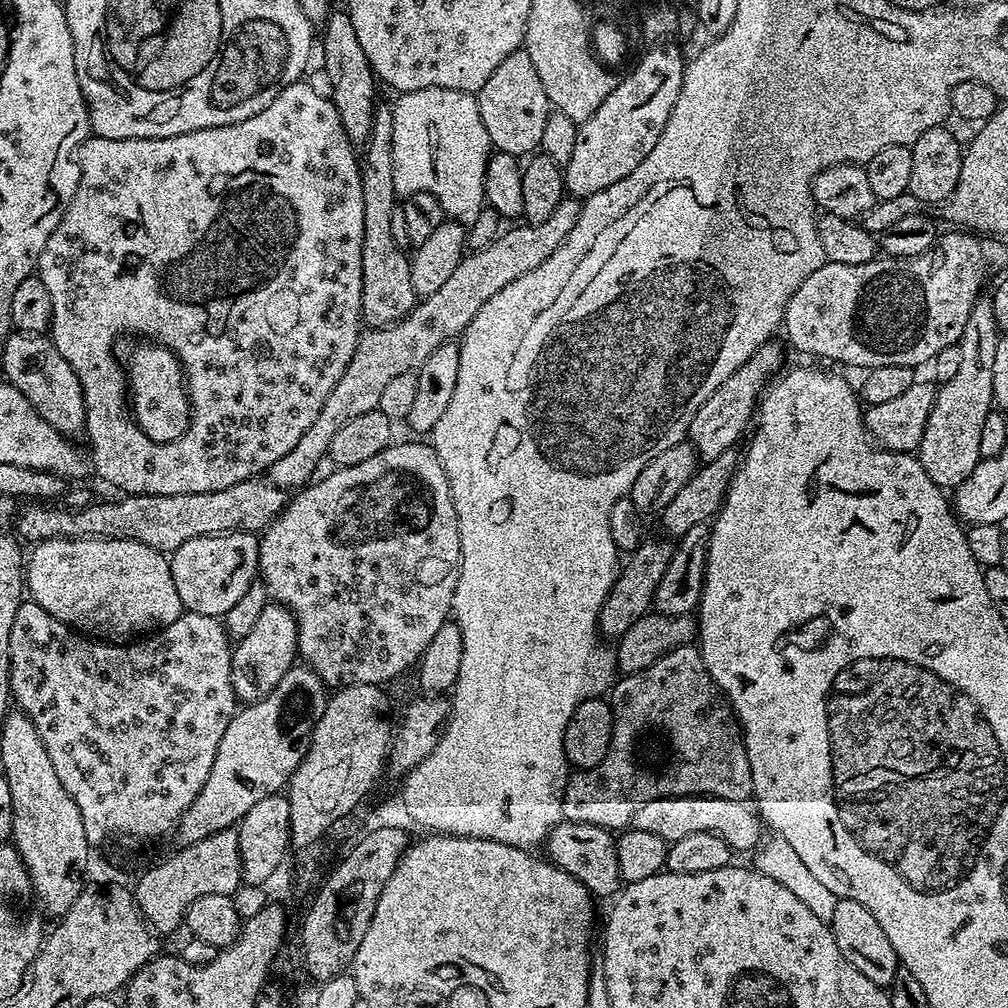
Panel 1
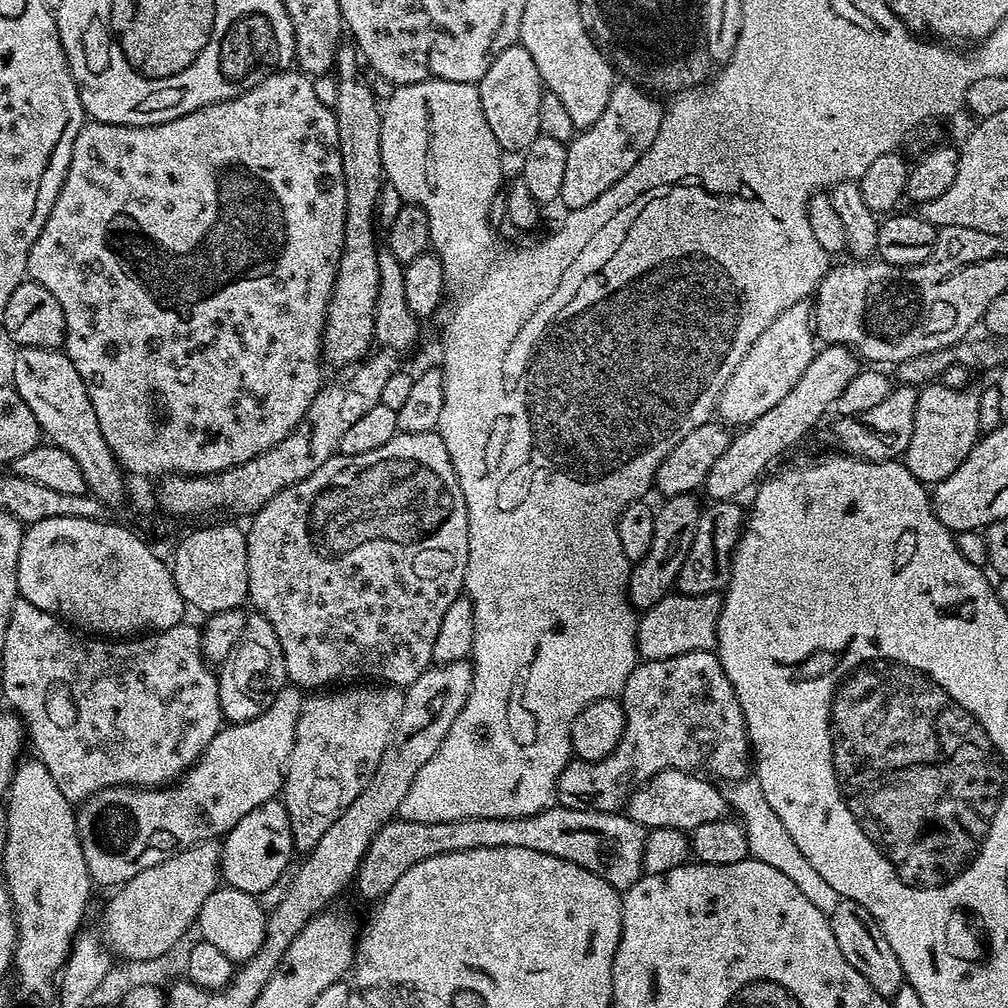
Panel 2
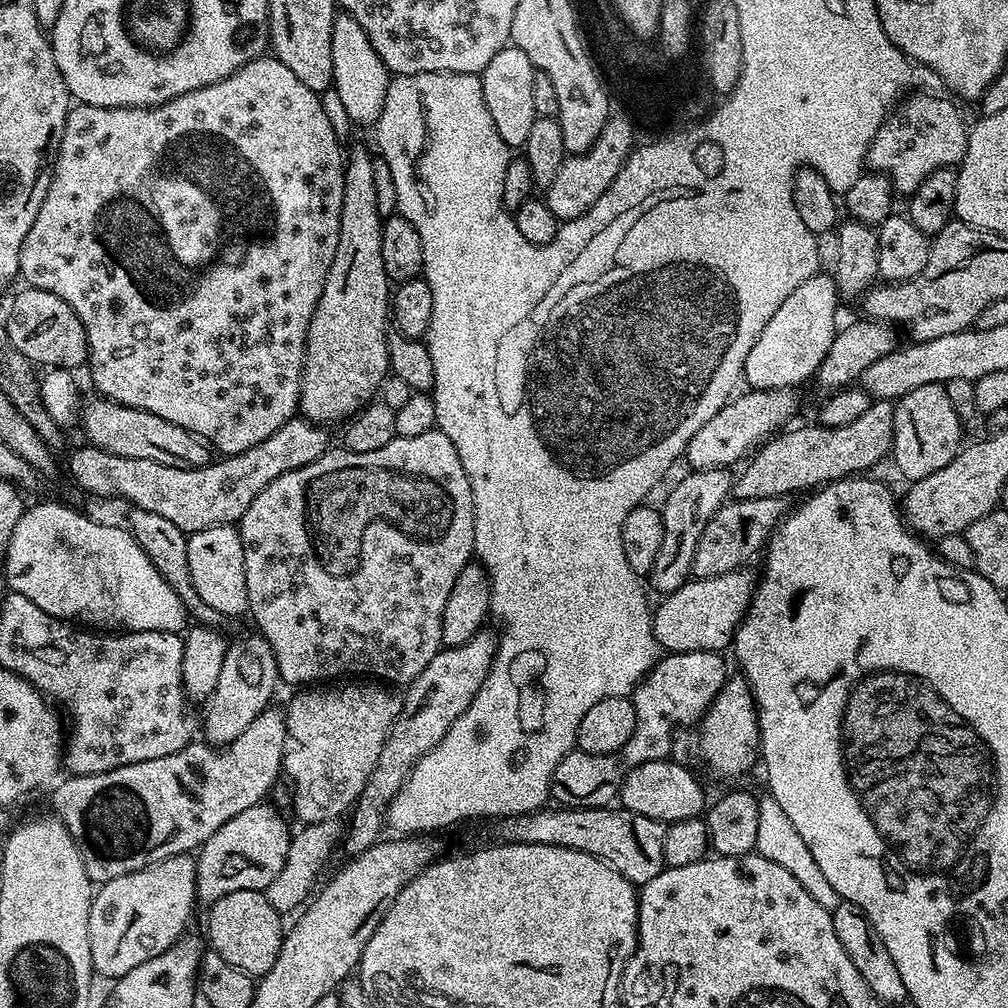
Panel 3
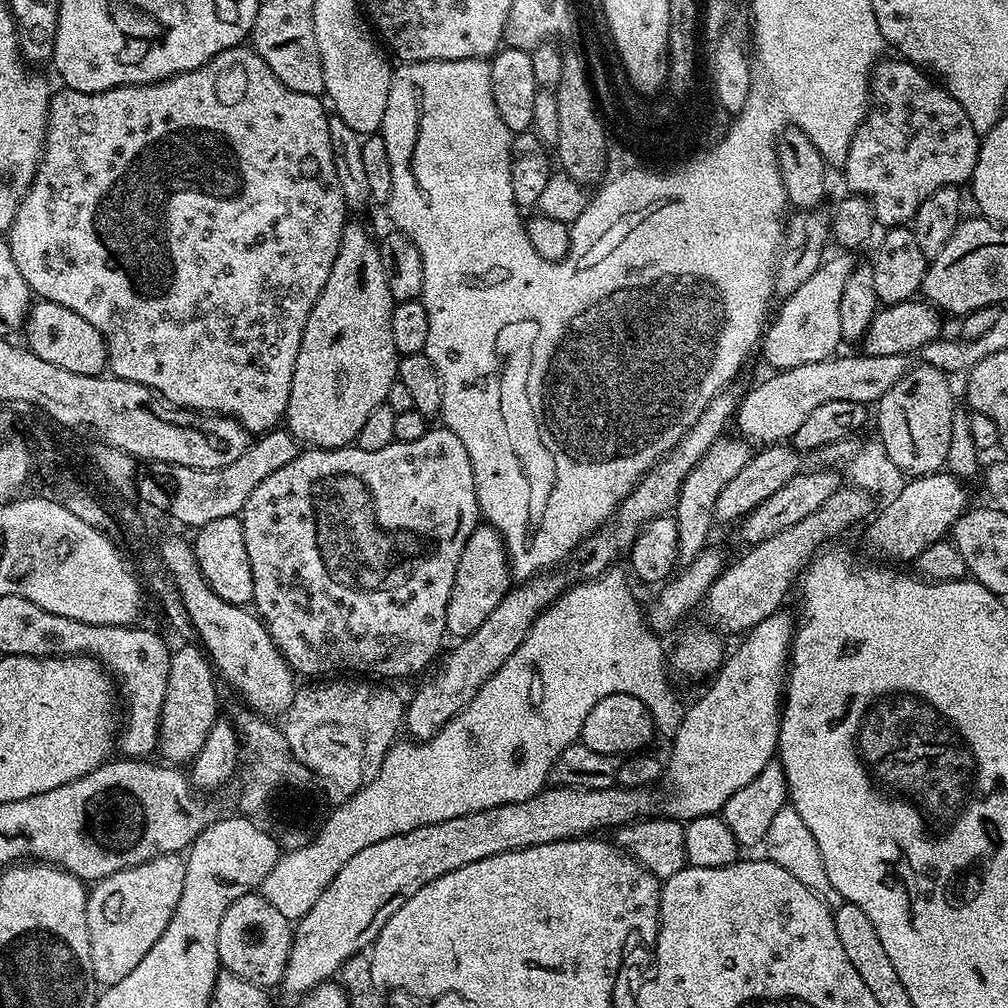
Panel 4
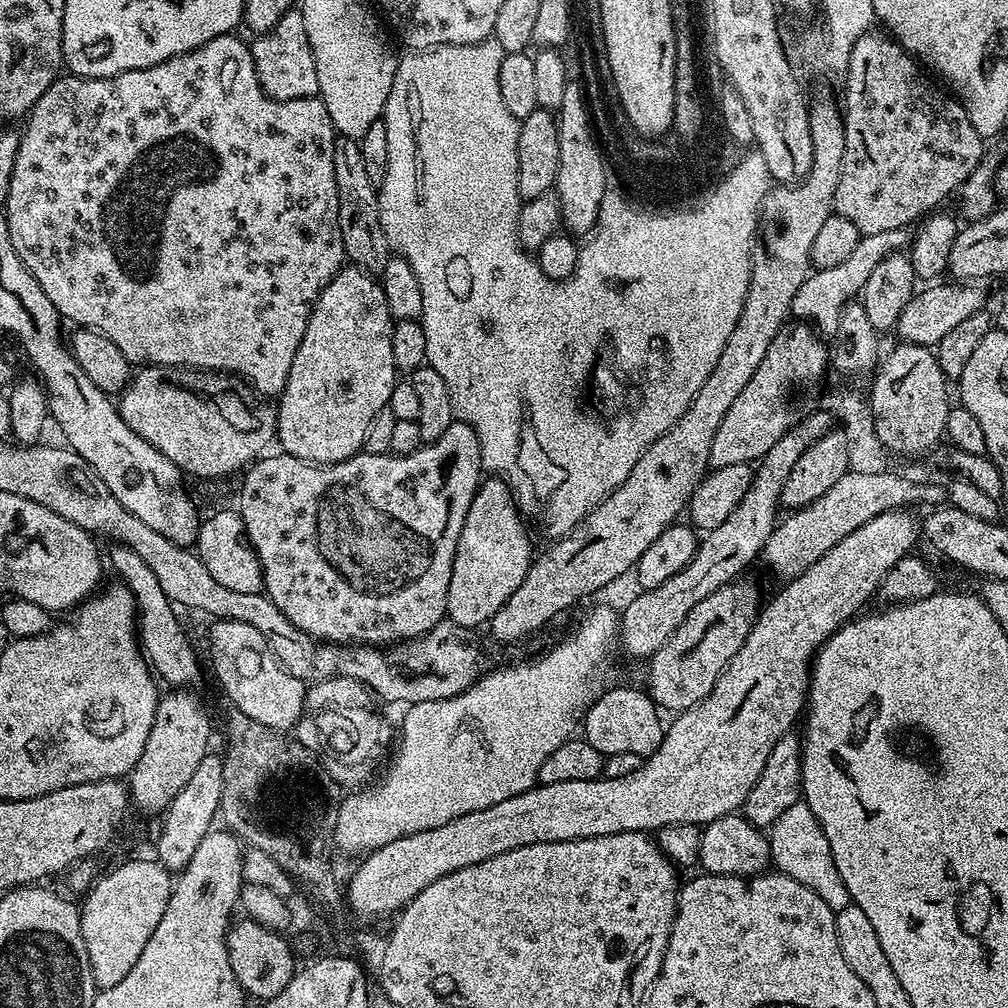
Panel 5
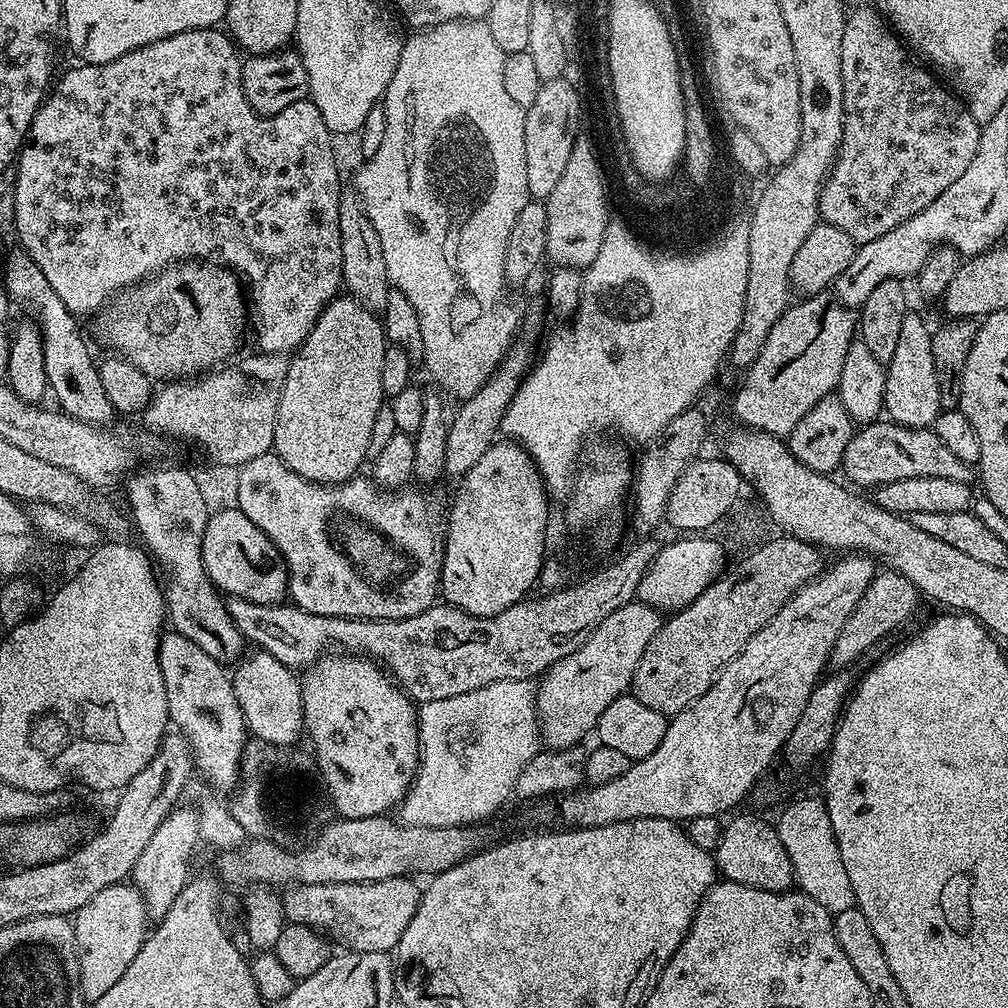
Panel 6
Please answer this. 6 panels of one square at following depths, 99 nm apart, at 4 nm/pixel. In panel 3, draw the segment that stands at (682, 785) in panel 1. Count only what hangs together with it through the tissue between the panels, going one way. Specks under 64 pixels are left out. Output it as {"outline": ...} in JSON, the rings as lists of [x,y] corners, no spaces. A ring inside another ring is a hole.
{"outline":[[[674,652],[657,659],[648,675],[638,685],[639,695],[652,700],[635,701],[636,721],[634,734],[617,752],[605,756],[573,750],[554,766],[550,796],[565,808],[603,808],[611,805],[620,795],[624,776],[642,762],[665,759],[672,750],[672,731],[681,726],[696,726],[704,719],[708,707],[722,690],[726,679],[725,657],[719,652]]]}

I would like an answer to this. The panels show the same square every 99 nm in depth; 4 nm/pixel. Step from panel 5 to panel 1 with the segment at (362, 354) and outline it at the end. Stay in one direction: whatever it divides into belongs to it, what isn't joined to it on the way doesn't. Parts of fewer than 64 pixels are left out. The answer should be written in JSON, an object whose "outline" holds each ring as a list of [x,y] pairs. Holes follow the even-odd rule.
{"outline":[[[333,10],[322,25],[324,31],[324,62],[322,68],[330,76],[333,96],[332,105],[338,110],[338,118],[342,118],[342,130],[350,138],[354,146],[363,146],[368,142],[368,135],[374,124],[374,114],[378,107],[376,88],[378,81],[366,53],[358,42],[358,34],[354,30],[354,22],[350,22],[347,11]]]}

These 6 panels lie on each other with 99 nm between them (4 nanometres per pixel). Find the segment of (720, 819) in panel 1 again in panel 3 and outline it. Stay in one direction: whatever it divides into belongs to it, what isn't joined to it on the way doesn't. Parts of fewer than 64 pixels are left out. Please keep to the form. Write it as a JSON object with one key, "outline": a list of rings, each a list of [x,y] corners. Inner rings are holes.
{"outline":[[[670,758],[642,762],[642,766],[634,766],[625,774],[618,797],[619,807],[662,820],[665,825],[676,820],[695,820],[705,811],[706,800],[704,804],[704,788],[696,781],[694,773],[692,768],[675,764]]]}

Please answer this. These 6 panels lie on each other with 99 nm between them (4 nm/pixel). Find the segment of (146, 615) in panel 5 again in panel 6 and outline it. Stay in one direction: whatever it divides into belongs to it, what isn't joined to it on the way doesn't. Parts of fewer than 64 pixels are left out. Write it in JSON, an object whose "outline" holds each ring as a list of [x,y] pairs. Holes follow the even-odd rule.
{"outline":[[[175,630],[161,635],[158,662],[166,686],[168,719],[175,727],[176,724],[180,727],[177,728],[179,735],[188,741],[195,771],[199,775],[201,772],[213,784],[209,784],[213,789],[235,789],[240,779],[246,729],[238,698],[234,698],[229,669]]]}

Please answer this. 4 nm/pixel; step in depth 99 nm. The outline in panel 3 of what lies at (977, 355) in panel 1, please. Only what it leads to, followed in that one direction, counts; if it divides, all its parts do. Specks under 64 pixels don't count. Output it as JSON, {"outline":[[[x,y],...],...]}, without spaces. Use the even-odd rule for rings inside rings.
{"outline":[[[942,384],[918,386],[918,390],[910,390],[910,394],[895,401],[890,456],[896,459],[896,468],[905,476],[905,481],[926,478],[934,474],[934,470],[942,470],[946,462],[955,458],[962,447],[960,429],[962,423]]]}

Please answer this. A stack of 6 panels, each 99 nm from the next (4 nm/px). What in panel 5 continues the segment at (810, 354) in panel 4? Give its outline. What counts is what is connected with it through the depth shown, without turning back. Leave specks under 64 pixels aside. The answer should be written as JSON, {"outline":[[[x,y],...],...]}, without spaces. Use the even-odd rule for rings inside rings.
{"outline":[[[908,228],[885,230],[883,234],[861,236],[858,246],[854,246],[852,253],[840,265],[818,268],[809,274],[806,282],[802,282],[798,294],[794,294],[791,315],[796,316],[797,321],[815,326],[821,333],[836,332],[842,310],[863,293],[866,278],[870,278],[872,271],[878,267],[878,262],[882,262],[882,258],[892,255],[893,252],[904,252],[909,244],[910,232]]]}

